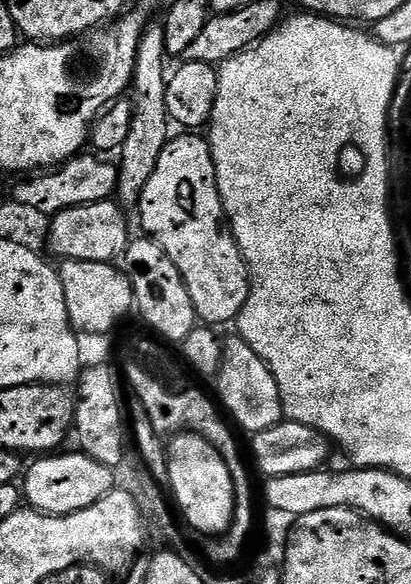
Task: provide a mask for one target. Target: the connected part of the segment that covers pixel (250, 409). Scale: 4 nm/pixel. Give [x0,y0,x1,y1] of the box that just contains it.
[214,338,284,433]

